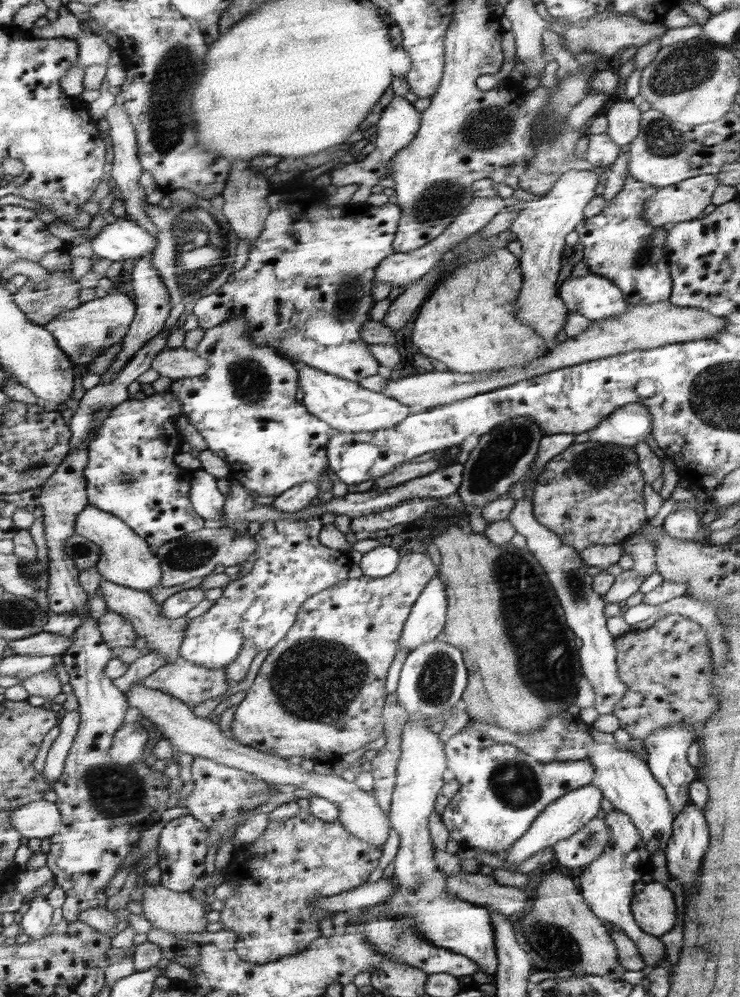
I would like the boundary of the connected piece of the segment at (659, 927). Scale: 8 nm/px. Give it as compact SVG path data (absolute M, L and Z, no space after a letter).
M650 880L633 898L633 917L652 936L670 932L676 924L674 894L666 884Z

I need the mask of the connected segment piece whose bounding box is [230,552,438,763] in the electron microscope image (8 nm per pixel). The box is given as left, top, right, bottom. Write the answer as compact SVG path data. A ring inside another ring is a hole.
M412 552L401 556L397 569L382 578L370 578L362 575L360 578L350 578L344 580L342 583L335 584L333 587L327 588L322 592L314 595L314 600L310 600L310 604L306 604L306 608L302 608L302 616L298 617L298 624L294 623L294 632L290 632L290 640L282 639L276 647L269 649L269 653L265 658L265 662L258 670L254 683L251 688L247 690L247 696L238 704L234 721L232 722L232 736L235 740L244 746L254 748L255 750L270 754L278 755L282 759L290 759L291 757L302 757L314 762L324 762L327 760L338 760L347 753L354 752L354 750L361 749L364 744L376 740L382 736L385 728L382 728L380 716L382 716L382 706L385 706L386 677L396 650L398 650L398 643L403 634L403 627L413 610L413 604L417 602L421 596L421 592L425 590L427 584L436 575L436 566L430 560L430 555L422 552Z

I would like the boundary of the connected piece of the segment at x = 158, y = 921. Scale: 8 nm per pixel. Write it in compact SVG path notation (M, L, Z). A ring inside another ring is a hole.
M145 879L142 880L144 884L144 901L142 901L144 918L151 922L153 928L160 928L173 934L206 931L207 911L201 900L195 899L189 892L174 892L161 885L161 882L158 885L146 885Z

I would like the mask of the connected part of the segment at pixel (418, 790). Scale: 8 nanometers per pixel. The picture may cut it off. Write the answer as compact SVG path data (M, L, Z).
M412 714L409 722L403 728L401 734L401 756L396 769L396 780L393 795L391 798L390 810L387 812L391 831L398 833L399 847L394 859L395 880L394 894L385 901L371 907L361 908L361 912L369 912L374 916L383 914L395 914L399 918L405 918L411 928L417 932L426 942L438 948L446 948L470 958L478 967L478 970L486 974L494 974L498 970L498 959L496 959L496 947L494 946L494 929L490 924L490 913L486 907L472 904L447 889L447 873L442 871L435 861L435 846L430 836L430 816L438 798L438 791L444 784L444 770L449 768L446 760L445 744L440 742L441 738L436 732L430 730L432 721Z

